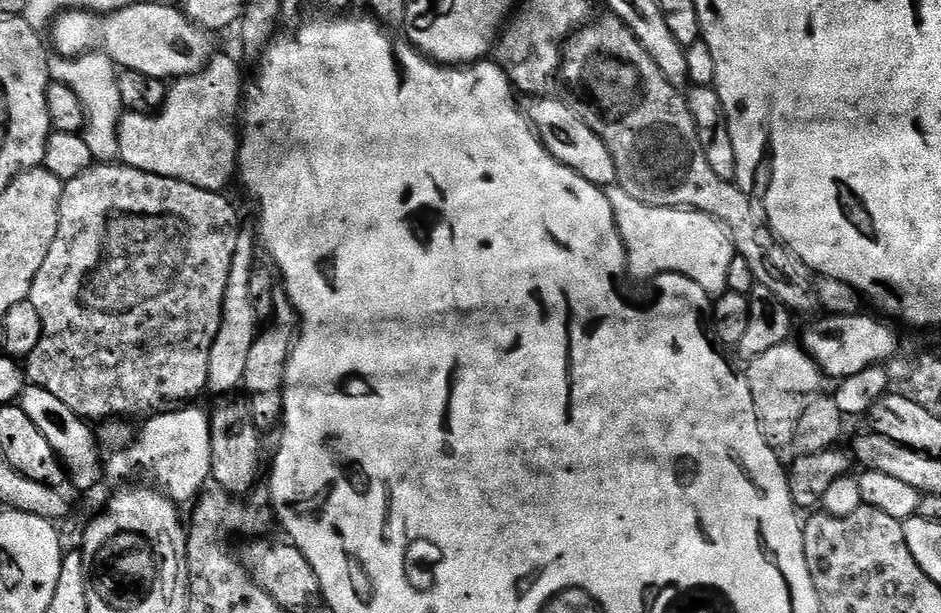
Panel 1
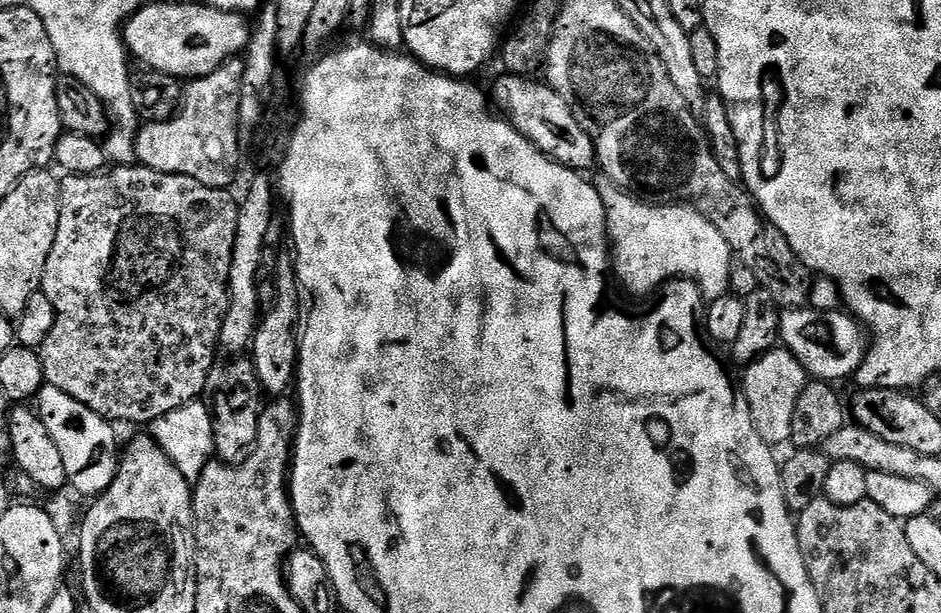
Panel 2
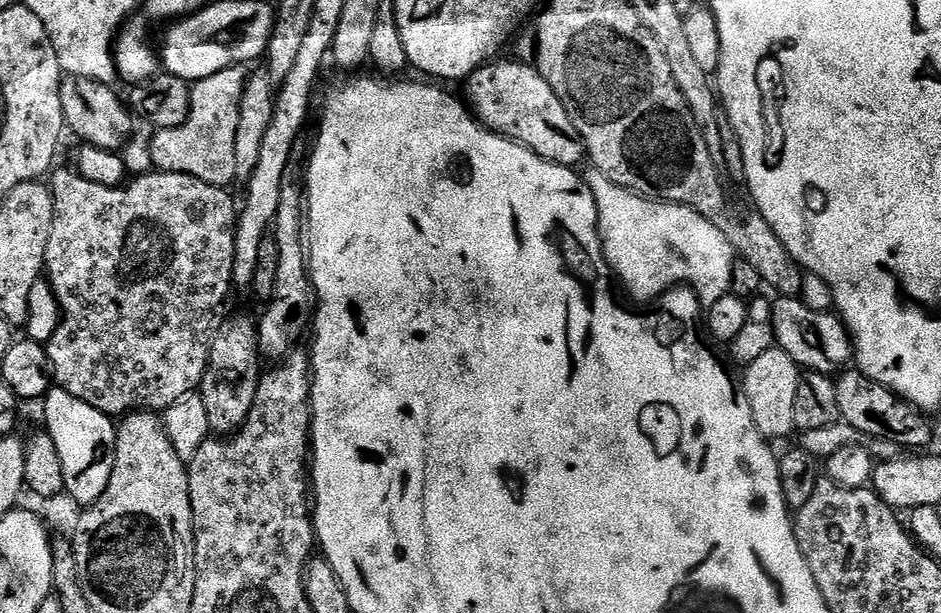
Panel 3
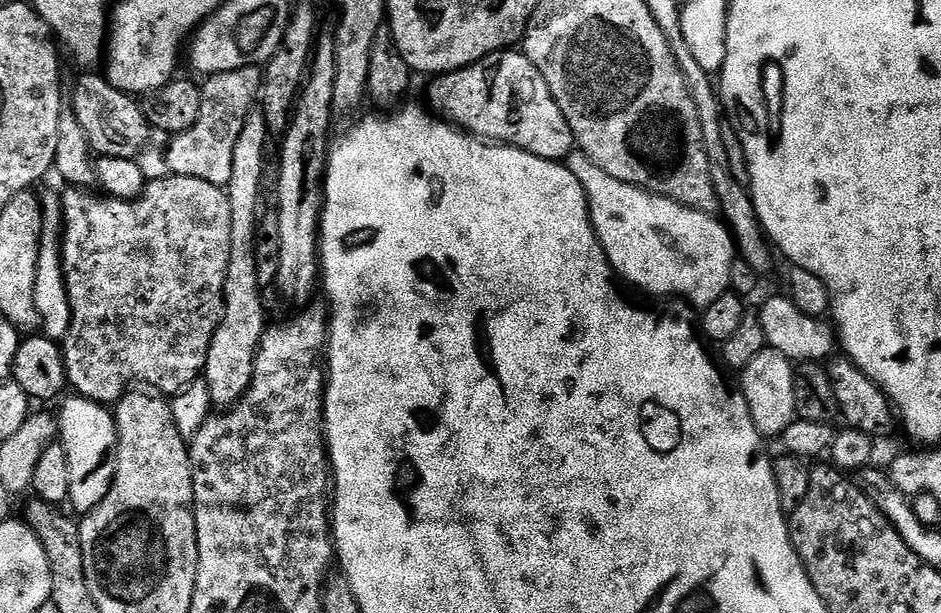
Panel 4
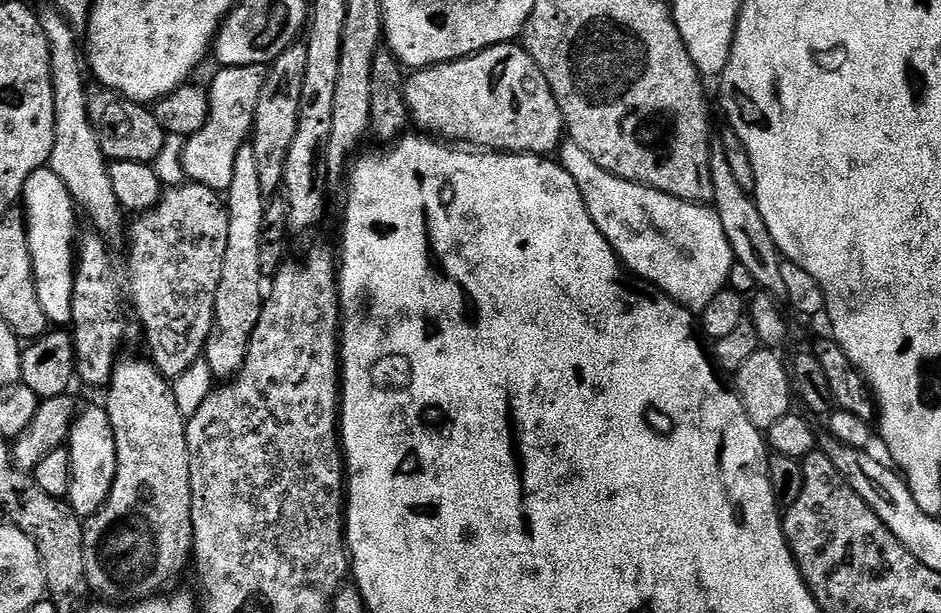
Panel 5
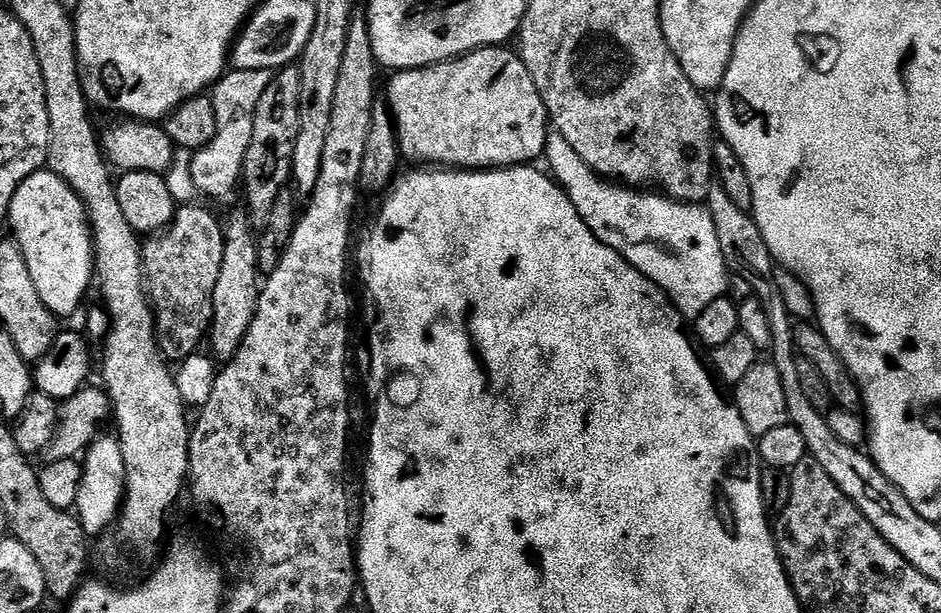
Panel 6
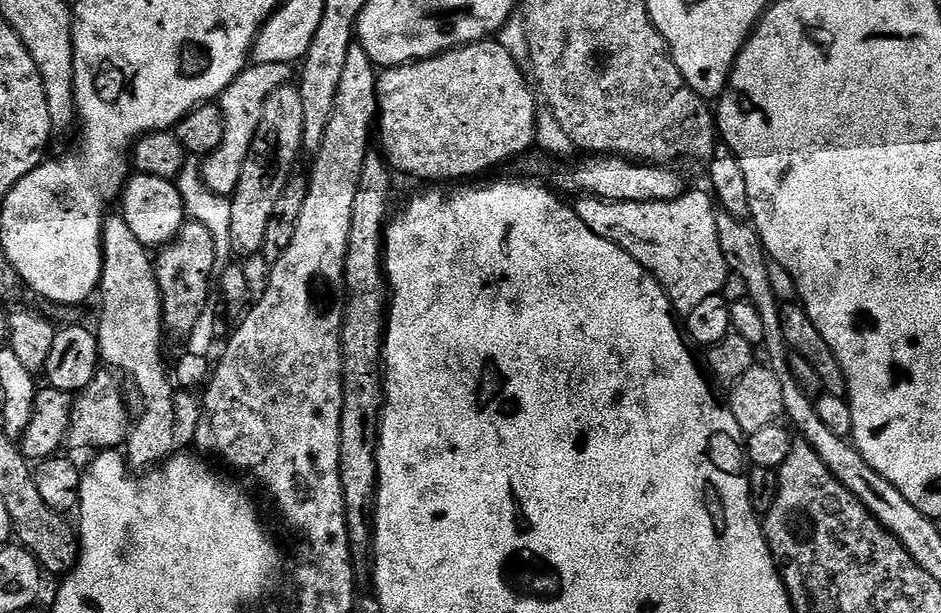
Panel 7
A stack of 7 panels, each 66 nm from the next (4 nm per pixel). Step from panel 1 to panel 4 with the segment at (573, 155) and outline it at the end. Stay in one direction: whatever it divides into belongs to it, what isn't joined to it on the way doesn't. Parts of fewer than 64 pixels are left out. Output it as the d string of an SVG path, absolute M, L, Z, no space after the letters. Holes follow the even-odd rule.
M523 51L491 52L470 66L437 75L433 80L436 81L428 88L427 101L431 111L485 142L520 148L557 162L567 161L576 148L574 134L562 110L558 110L550 86L546 86L546 78Z

